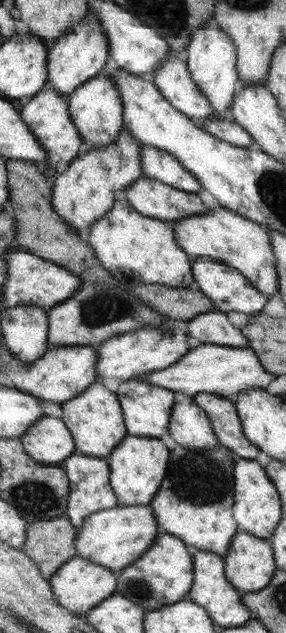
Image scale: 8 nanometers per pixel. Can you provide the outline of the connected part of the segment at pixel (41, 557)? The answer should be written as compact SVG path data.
M66 515L28 525L22 550L37 562L43 578L50 579L58 570L78 556L75 541L78 527Z

